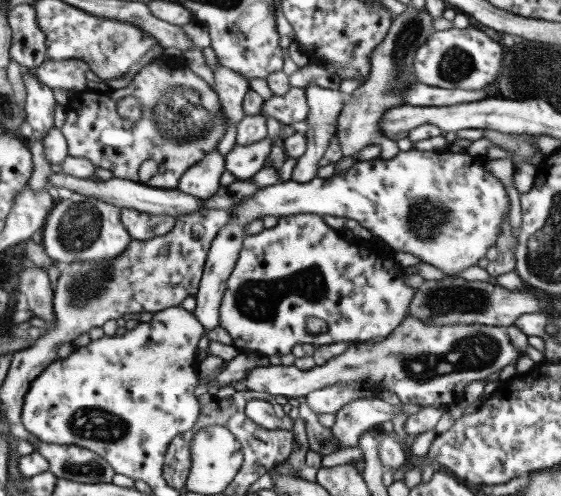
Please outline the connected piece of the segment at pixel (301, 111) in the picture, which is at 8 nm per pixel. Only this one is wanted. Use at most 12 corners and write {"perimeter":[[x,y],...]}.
{"perimeter":[[305,88],[264,100],[260,112],[283,126],[306,120]]}

